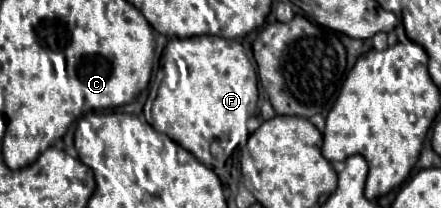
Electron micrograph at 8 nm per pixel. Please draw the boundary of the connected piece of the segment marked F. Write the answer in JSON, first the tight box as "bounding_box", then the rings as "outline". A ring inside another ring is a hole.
{"bounding_box":[143,35,257,167],"outline":[[[215,35],[173,38],[163,56],[154,78],[157,86],[151,88],[143,108],[147,123],[152,126],[153,106],[155,131],[171,137],[203,165],[223,167],[231,151],[247,141],[247,121],[257,107],[257,73],[243,45]]]}

